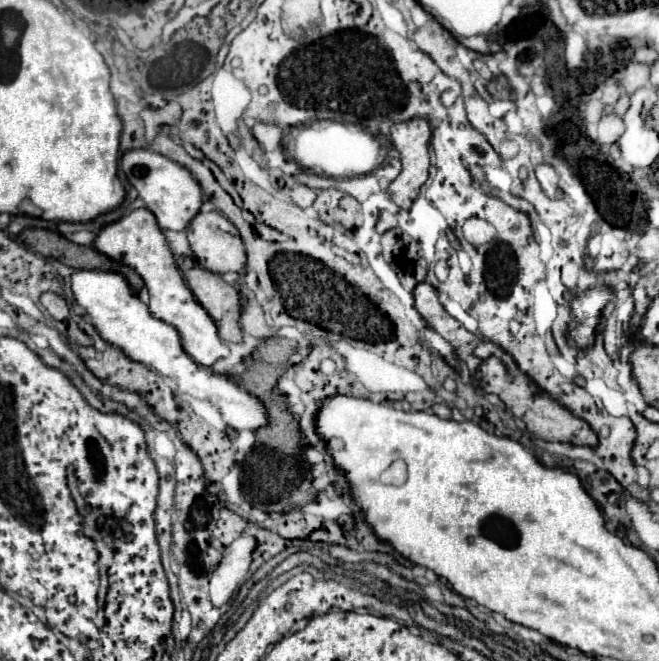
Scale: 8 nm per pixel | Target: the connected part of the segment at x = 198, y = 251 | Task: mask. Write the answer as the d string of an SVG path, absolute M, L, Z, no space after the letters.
M198 212L188 226L188 242L198 264L210 272L242 272L246 268L246 248L238 228L220 212Z

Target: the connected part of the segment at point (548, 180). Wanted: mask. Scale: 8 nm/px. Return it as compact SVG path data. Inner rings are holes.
M538 162L536 164L536 178L538 178L542 190L550 198L554 198L556 192L558 192L558 174L556 174L556 170L550 164L546 164L546 162Z

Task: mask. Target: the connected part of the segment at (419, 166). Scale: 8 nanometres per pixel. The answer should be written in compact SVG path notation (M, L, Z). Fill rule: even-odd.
M426 118L406 120L406 122L400 122L400 124L394 124L392 130L390 130L392 146L398 150L400 160L402 160L402 172L390 184L388 194L404 210L410 210L412 202L416 200L416 196L420 192L420 186L428 180L428 168L430 168L430 152L428 152L428 146L430 146L430 138L432 138L432 128L430 128L430 122Z

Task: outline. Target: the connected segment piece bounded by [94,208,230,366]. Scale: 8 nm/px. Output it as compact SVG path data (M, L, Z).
M148 208L132 210L122 220L102 228L94 246L98 246L102 254L132 266L144 278L150 292L148 308L152 316L172 324L180 332L182 346L198 364L212 366L216 360L230 356L228 346L224 346L224 342L220 340L218 324L212 320L212 316L204 310L204 306L196 300L196 296L188 288L182 272L176 266L174 252L170 250L170 244L162 234L156 216Z

